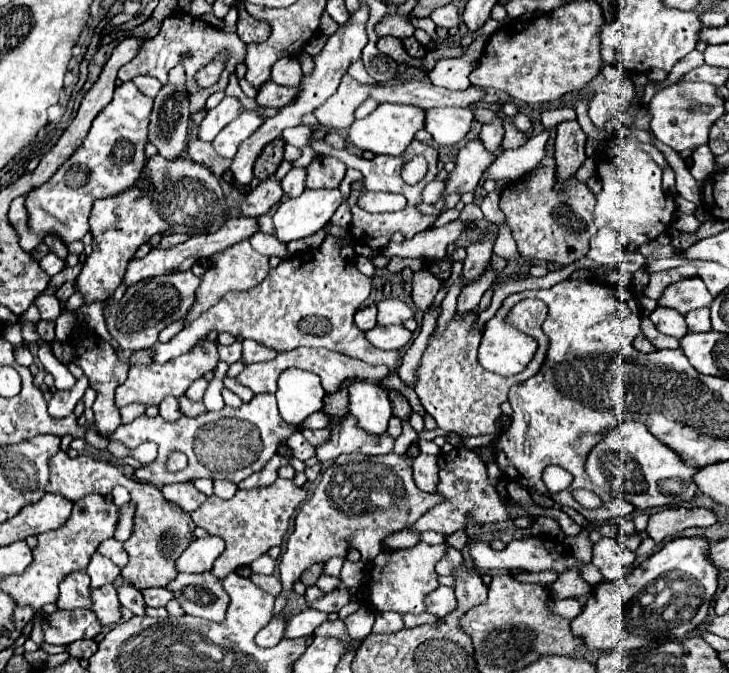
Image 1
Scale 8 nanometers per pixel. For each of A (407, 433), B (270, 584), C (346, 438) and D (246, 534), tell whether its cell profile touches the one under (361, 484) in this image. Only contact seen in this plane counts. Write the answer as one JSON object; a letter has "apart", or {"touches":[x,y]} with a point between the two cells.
{"A":{"touches":[398,453]},"B":{"touches":[280,585]},"C":{"touches":[363,454]},"D":{"touches":[301,503]}}

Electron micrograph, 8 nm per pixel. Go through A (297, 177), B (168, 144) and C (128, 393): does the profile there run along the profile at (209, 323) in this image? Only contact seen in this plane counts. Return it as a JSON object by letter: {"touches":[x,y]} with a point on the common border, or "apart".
{"A":"apart","B":"apart","C":{"touches":[174,358]}}

